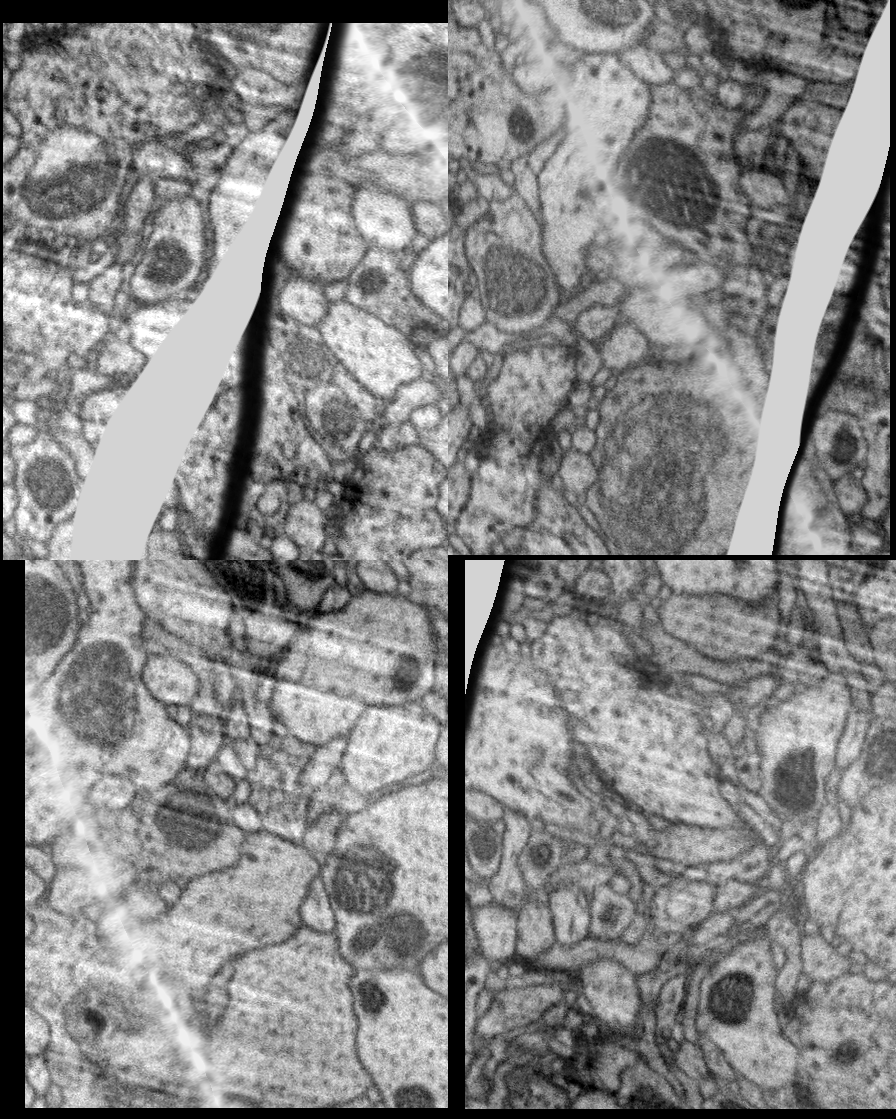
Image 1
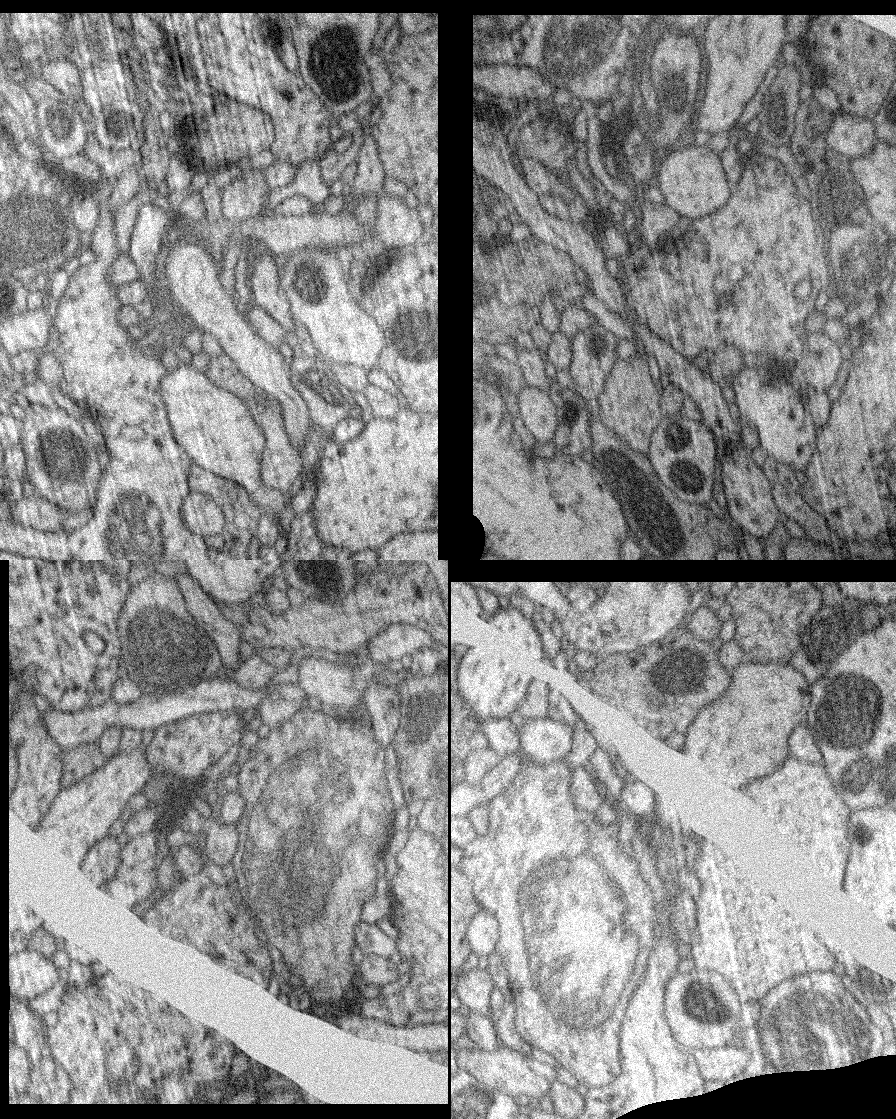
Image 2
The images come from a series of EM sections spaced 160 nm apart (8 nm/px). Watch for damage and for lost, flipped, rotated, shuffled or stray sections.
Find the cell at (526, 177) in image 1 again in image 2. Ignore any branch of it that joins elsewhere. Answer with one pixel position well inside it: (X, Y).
(226, 635)

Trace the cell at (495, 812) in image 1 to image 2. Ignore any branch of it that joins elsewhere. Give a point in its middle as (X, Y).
(61, 74)

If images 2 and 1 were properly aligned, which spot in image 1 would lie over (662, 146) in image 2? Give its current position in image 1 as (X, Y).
(143, 292)

